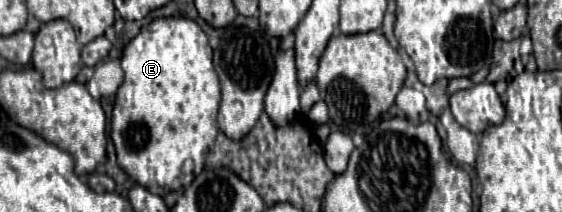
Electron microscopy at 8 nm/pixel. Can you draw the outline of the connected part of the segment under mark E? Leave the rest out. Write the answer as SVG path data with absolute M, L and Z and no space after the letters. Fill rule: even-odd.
M157 18L145 24L123 50L121 68L125 78L115 96L109 136L117 152L117 164L153 194L165 196L181 188L181 164L185 158L193 158L197 170L201 170L215 142L219 132L217 108L221 102L221 88L211 54L207 34L189 18Z

